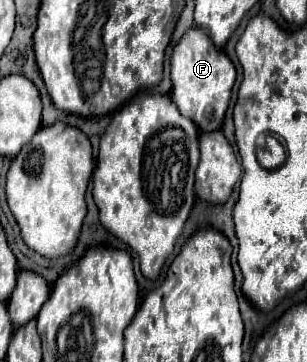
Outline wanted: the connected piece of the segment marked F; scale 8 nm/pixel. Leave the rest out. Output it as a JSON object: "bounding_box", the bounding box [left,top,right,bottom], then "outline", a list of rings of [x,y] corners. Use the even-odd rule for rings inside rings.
{"bounding_box":[171,26,235,132],"outline":[[[191,26],[175,46],[171,56],[171,80],[171,98],[181,114],[193,120],[201,132],[221,130],[235,84],[235,66],[223,50],[213,46],[213,40],[205,30]]]}

